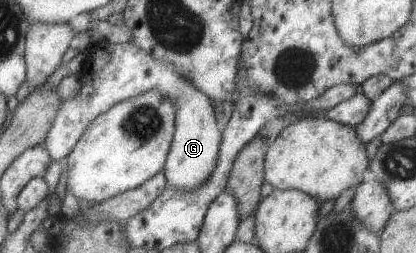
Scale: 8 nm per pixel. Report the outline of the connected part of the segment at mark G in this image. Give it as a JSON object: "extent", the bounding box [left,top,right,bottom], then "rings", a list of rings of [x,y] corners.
{"extent":[43,42,221,191],"rings":[[[94,42],[85,56],[77,73],[81,87],[69,99],[63,100],[43,142],[49,157],[60,160],[69,155],[93,118],[112,105],[129,97],[137,97],[143,91],[157,89],[175,107],[174,133],[162,169],[166,185],[173,185],[181,191],[191,191],[205,183],[217,163],[221,139],[209,97],[195,89],[187,79],[179,77],[171,63],[155,61],[149,53],[137,49],[129,42],[120,44]]]}

